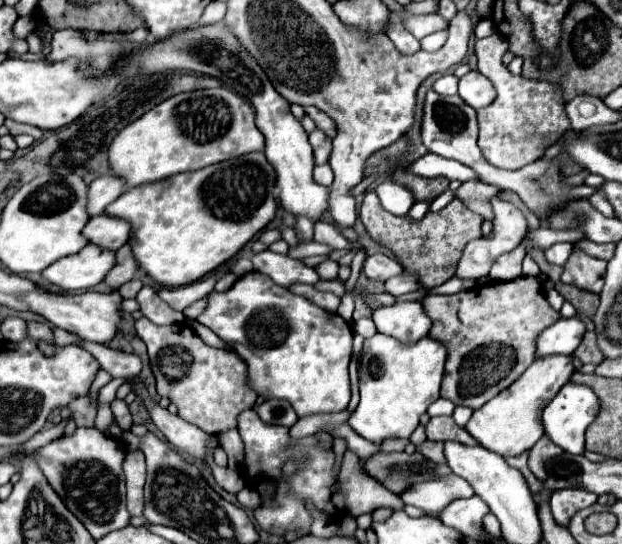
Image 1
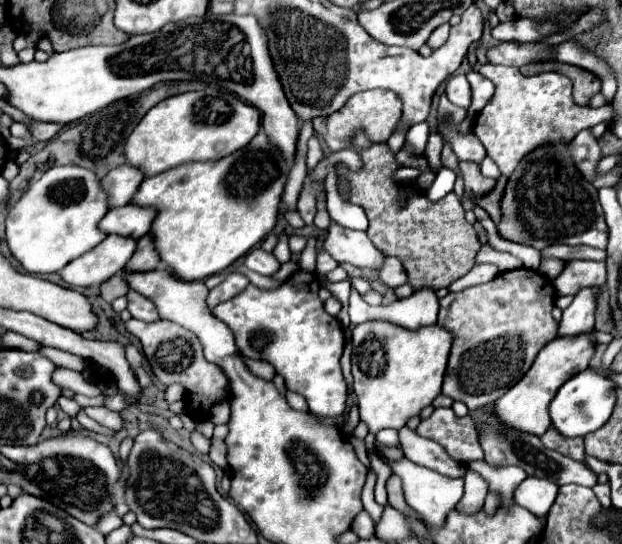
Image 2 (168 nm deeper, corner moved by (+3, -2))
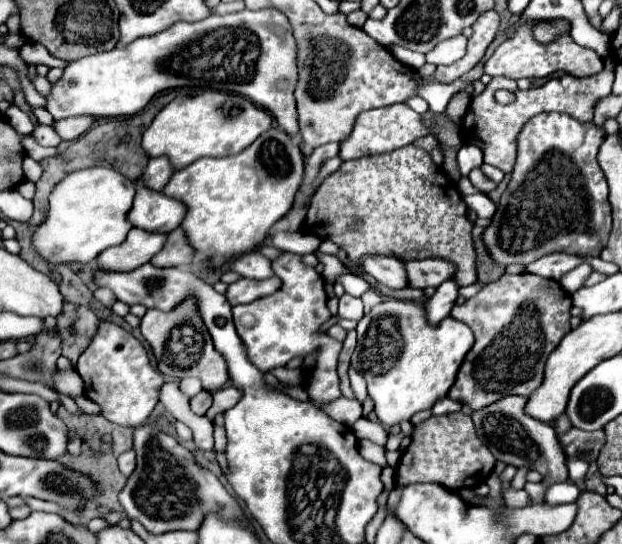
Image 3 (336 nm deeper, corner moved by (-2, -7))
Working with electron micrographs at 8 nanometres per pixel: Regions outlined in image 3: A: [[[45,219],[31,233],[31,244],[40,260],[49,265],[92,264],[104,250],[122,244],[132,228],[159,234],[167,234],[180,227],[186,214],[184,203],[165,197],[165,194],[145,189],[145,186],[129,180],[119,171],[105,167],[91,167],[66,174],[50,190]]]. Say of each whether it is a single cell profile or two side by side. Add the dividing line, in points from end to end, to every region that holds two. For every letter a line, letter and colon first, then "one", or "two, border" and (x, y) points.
A: two, border (137, 183), (132, 203), (125, 217), (134, 226)

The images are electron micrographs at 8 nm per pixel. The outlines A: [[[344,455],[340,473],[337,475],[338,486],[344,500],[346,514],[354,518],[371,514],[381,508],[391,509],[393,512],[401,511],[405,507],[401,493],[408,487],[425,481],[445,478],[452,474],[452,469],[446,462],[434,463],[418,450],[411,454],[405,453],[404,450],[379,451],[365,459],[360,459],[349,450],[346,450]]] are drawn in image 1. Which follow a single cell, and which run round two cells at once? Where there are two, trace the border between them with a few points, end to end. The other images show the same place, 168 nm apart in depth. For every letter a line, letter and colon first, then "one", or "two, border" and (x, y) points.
A: two, border (360, 459), (359, 467), (369, 477), (400, 496)

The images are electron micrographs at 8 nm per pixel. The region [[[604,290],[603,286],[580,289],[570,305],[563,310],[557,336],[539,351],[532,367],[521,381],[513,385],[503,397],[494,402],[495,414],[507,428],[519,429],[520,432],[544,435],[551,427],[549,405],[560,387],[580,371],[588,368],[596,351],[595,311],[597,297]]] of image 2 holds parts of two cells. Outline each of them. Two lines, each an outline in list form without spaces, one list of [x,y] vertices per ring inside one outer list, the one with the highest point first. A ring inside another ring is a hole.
[[[603,286],[580,289],[570,305],[563,310],[557,336],[579,336],[595,328],[597,297]]]
[[[595,328],[579,336],[556,336],[539,351],[532,367],[521,381],[513,385],[503,397],[494,402],[495,414],[507,428],[519,429],[520,432],[544,435],[551,427],[549,405],[560,387],[580,371],[588,368],[596,351]]]

